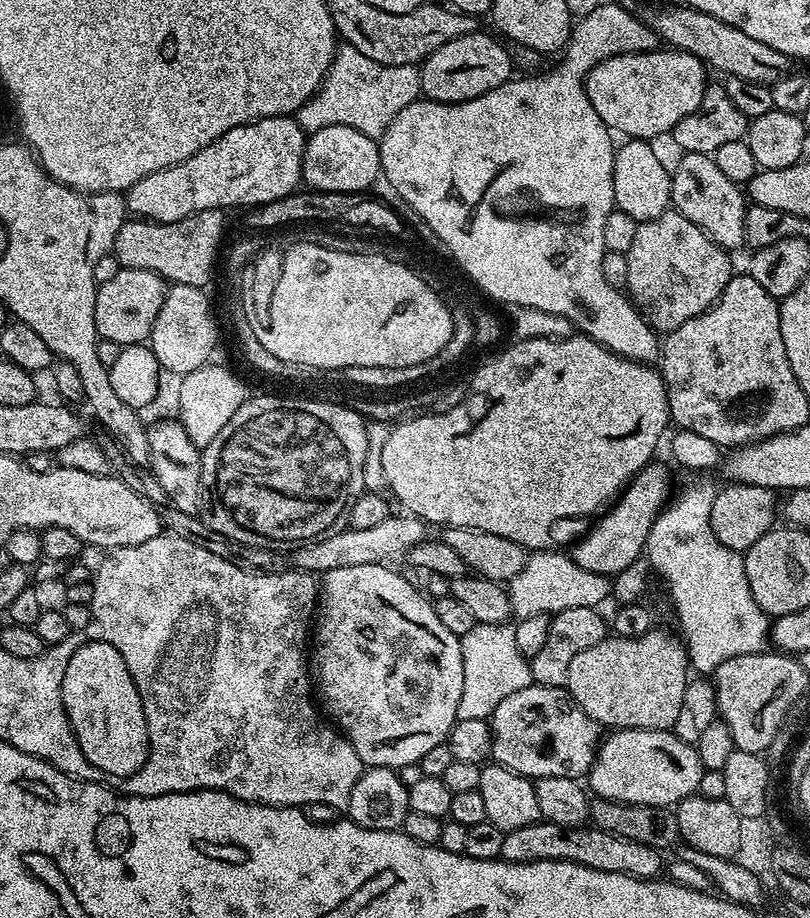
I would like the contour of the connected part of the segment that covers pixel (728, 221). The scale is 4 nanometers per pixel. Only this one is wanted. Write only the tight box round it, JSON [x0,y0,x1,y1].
[671,152,746,250]

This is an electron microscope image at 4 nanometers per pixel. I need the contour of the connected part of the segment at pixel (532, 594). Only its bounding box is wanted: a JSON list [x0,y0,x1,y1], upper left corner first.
[510,550,611,617]

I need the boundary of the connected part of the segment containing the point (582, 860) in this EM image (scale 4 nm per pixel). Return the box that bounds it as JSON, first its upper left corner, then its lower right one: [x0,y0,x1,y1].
[500,822,661,878]

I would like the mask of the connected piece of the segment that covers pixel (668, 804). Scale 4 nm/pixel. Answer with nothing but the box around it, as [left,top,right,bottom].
[586,728,705,809]

